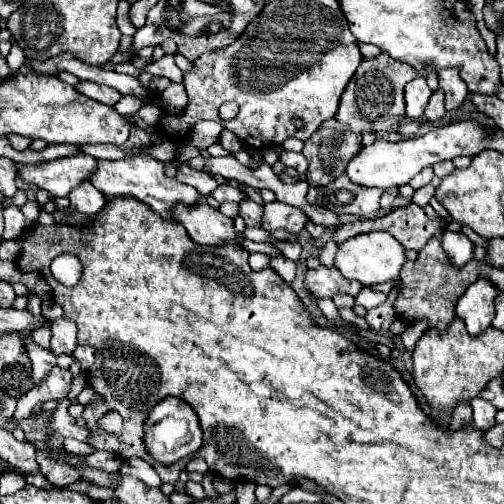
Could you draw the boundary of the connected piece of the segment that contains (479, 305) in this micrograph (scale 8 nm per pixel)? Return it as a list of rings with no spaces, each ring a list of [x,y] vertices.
[[[477,280],[473,282],[467,292],[457,302],[457,316],[465,322],[467,332],[471,336],[479,336],[491,326],[491,320],[495,316],[495,304],[493,298],[499,290],[493,288],[489,280]]]

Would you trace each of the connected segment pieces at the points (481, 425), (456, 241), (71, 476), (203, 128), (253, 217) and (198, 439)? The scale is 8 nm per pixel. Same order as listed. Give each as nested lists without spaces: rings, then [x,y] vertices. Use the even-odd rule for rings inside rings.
[[[473,398],[471,408],[473,408],[473,426],[477,430],[489,430],[495,424],[497,408],[491,402],[483,398]]]
[[[447,230],[441,236],[441,244],[443,244],[443,250],[455,268],[463,268],[467,262],[473,260],[475,244],[463,232],[449,232]]]
[[[43,460],[41,474],[55,486],[69,486],[81,478],[81,470],[77,470],[77,466],[55,460]]]
[[[202,120],[197,122],[191,132],[194,132],[189,134],[192,141],[188,142],[198,150],[206,150],[207,146],[220,142],[222,127],[218,122]]]
[[[243,194],[243,200],[239,202],[239,216],[247,222],[247,226],[259,226],[261,214],[263,214],[263,206],[259,206],[247,194]]]
[[[167,396],[159,404],[153,406],[145,420],[145,434],[143,434],[143,444],[147,452],[159,462],[159,464],[169,465],[201,448],[203,442],[203,432],[199,428],[199,418],[193,412],[193,408],[181,400]]]

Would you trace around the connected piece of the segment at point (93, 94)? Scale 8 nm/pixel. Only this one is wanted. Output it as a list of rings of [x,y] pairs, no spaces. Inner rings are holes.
[[[81,82],[77,86],[77,90],[101,104],[107,104],[107,106],[115,106],[121,98],[121,94],[115,90],[115,88],[109,88],[109,86],[101,86],[101,84],[93,84],[93,82]]]

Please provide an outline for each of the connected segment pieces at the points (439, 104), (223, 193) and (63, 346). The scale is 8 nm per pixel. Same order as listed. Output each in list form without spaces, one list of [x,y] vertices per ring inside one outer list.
[[[437,90],[437,92],[431,96],[431,100],[429,100],[427,108],[425,108],[425,118],[427,118],[429,122],[437,122],[443,114],[445,114],[445,106],[443,106],[443,92],[441,92],[441,90]]]
[[[219,184],[211,196],[219,204],[223,204],[223,202],[239,202],[241,200],[241,192],[237,188],[233,188],[231,184]]]
[[[61,318],[51,324],[51,332],[53,332],[53,336],[51,336],[53,356],[73,354],[73,350],[77,346],[77,326],[73,326],[73,322]]]

